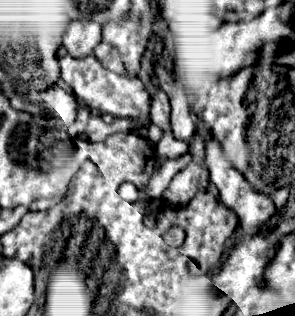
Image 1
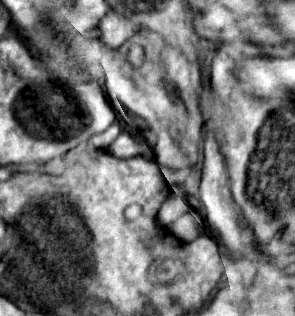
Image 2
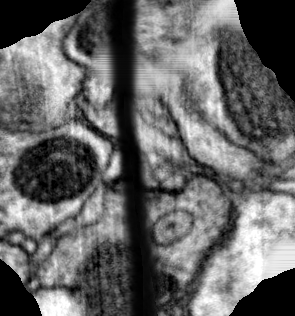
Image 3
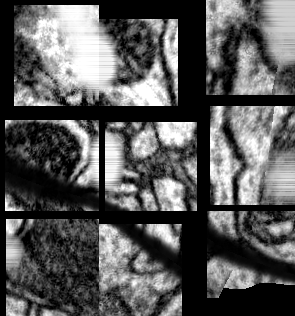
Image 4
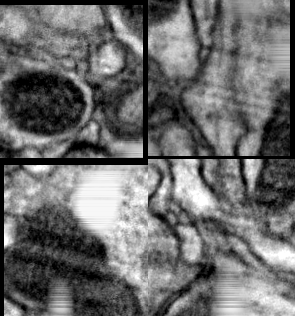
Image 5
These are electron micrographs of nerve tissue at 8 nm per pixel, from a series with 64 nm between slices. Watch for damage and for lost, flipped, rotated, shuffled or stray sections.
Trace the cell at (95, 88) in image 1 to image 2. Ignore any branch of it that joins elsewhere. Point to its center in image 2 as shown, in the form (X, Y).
(149, 101)

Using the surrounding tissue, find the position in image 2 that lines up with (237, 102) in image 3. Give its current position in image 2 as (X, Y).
(259, 162)

